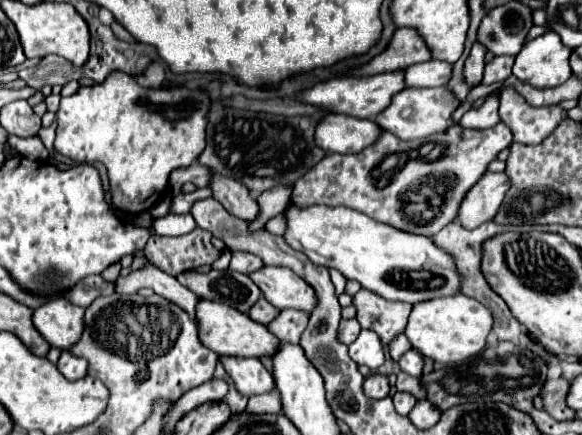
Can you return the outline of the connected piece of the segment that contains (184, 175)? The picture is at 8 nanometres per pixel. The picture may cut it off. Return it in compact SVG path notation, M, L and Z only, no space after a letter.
M193 162L187 168L173 170L171 172L171 188L169 188L173 196L177 196L181 192L183 182L193 182L197 188L203 188L209 182L209 170L205 166L201 166L199 162Z

